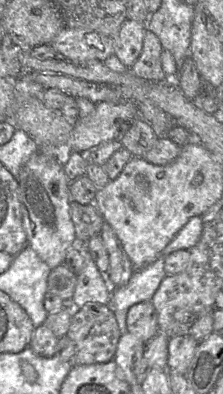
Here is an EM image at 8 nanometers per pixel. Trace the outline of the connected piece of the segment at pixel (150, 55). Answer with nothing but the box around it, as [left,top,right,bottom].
[130,30,167,83]

